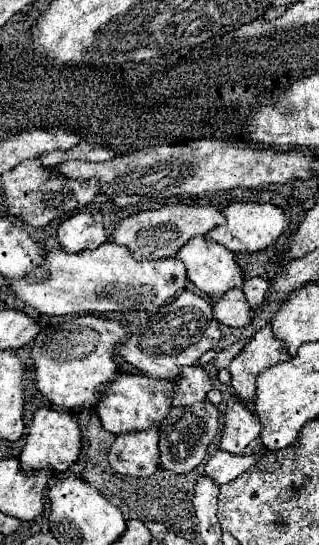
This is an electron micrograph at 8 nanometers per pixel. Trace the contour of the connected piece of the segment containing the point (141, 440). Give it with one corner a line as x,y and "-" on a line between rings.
158,428
146,432
120,434
108,454
110,466
126,476
152,476
160,470
158,464

